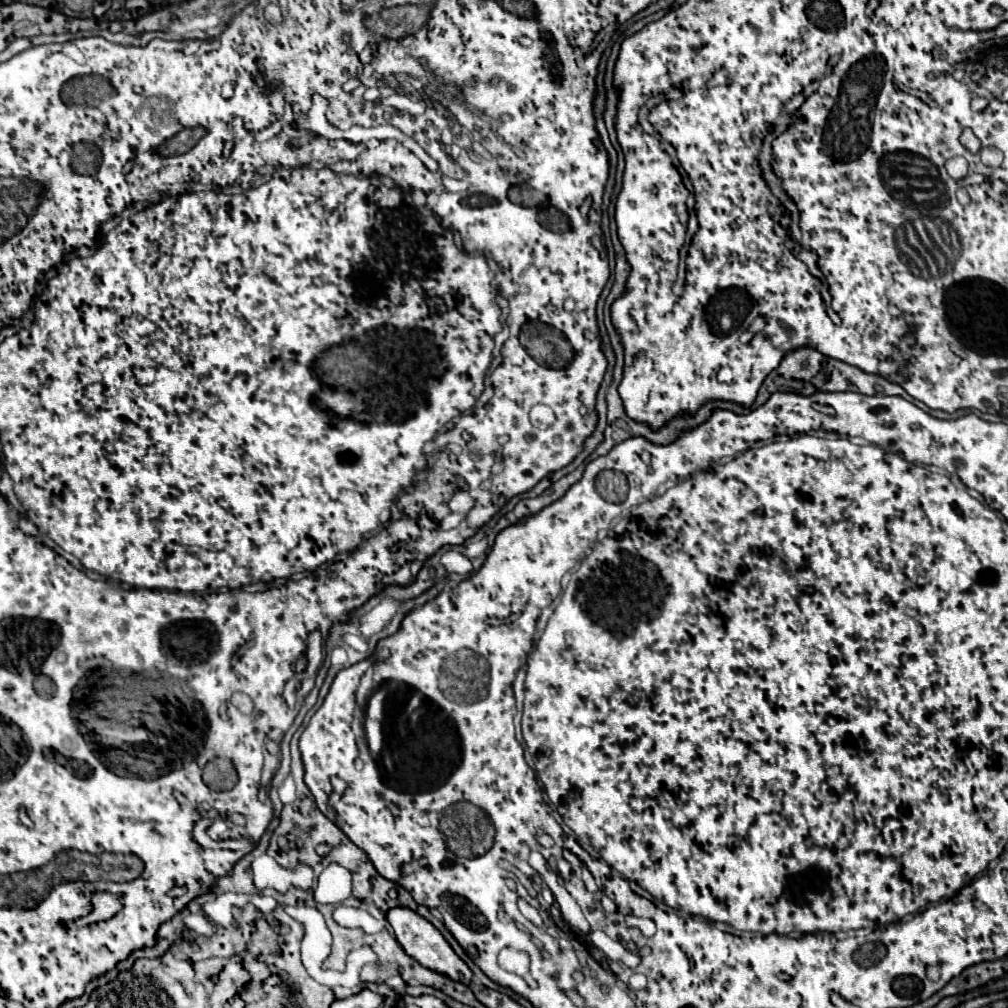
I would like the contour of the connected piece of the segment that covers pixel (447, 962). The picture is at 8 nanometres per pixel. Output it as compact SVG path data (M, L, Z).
M395 907L387 913L387 921L395 929L395 937L397 937L399 945L405 949L405 953L409 953L423 967L429 967L437 973L443 973L453 981L459 981L459 983L465 983L465 985L471 983L471 977L473 977L471 969L455 955L451 945L443 939L443 935L427 919L423 919L421 915L417 915L415 911L411 911L407 907Z

